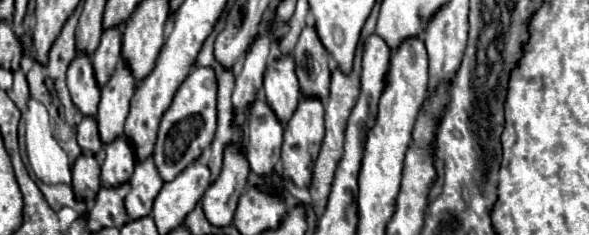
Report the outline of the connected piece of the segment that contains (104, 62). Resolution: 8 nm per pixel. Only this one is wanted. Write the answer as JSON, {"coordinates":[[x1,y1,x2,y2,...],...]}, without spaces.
{"coordinates":[[116,25,116,27,104,29,98,51,94,51,92,55,94,73,100,85,104,85,110,79,114,67,120,61,122,61,122,29]]}

